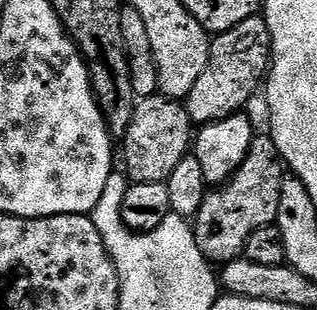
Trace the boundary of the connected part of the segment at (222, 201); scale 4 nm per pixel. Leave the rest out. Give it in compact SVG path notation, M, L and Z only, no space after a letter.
M268 134L254 135L253 145L236 174L225 184L206 191L203 206L192 225L199 250L211 265L224 266L242 259L251 234L263 226L277 223L282 179L283 164L273 137Z

